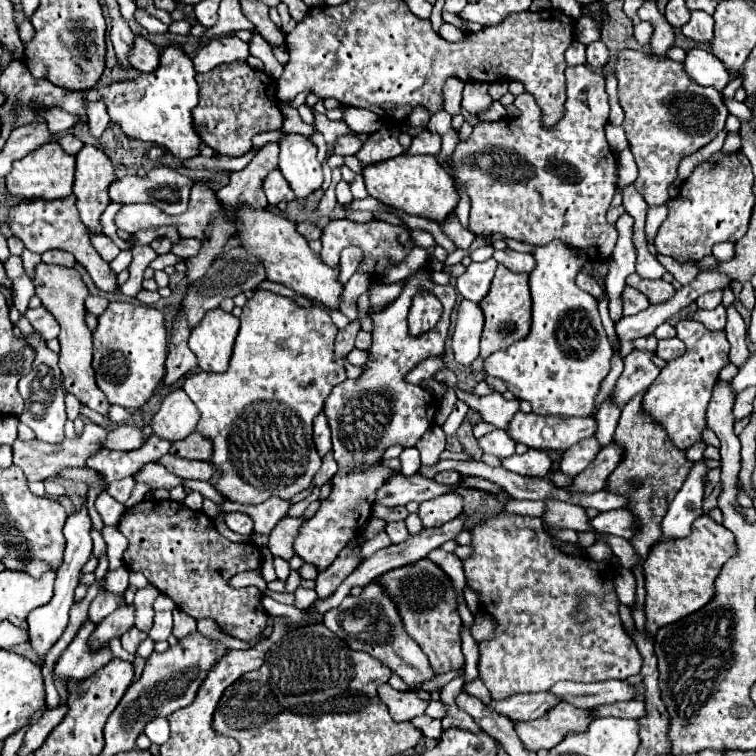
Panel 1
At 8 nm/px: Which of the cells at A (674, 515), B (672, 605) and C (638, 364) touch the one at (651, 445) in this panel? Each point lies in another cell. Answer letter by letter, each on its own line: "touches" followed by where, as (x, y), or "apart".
A: touches (671, 501)
B: touches (643, 574)
C: touches (632, 397)

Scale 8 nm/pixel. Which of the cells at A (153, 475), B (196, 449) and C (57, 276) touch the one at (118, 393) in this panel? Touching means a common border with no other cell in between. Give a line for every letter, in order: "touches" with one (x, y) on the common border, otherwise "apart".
A: apart
B: apart
C: touches (94, 372)

